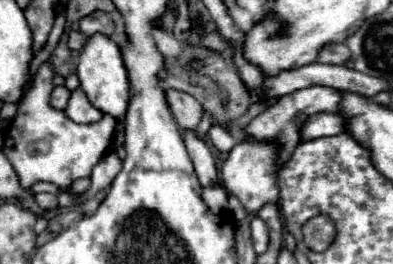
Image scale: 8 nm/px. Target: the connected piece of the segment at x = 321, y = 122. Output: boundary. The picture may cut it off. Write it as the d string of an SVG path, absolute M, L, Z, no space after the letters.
M320 112L310 116L302 126L302 140L314 140L322 136L336 136L344 132L344 118L340 114Z

